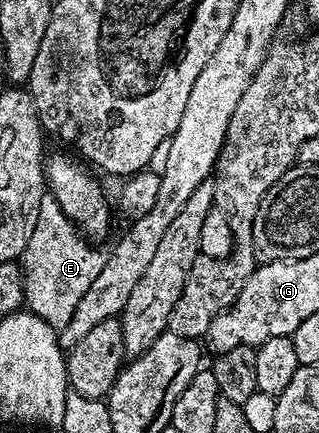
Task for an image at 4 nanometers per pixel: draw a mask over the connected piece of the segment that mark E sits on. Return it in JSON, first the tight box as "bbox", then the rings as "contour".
{"bbox":[22,193,106,329],"contour":[[[46,193],[38,209],[38,225],[34,225],[34,234],[22,256],[27,310],[57,329],[70,325],[78,303],[86,297],[86,289],[90,289],[90,285],[94,285],[94,277],[102,273],[106,258],[105,252],[91,245],[96,246],[82,237],[80,228],[66,217],[56,198]]]}

